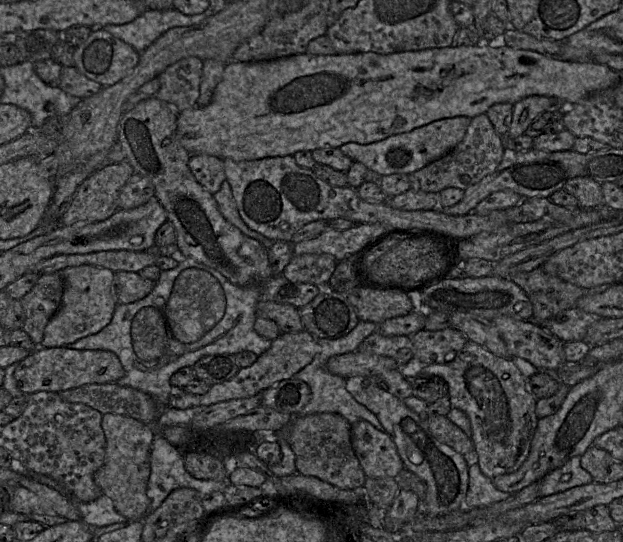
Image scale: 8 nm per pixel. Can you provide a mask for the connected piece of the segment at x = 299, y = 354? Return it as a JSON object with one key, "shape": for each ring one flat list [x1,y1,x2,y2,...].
{"shape":[[306,330,298,333,281,333,271,342,270,348,258,356,250,367,242,368,228,381,212,385,204,395,193,395,174,391,168,401,168,407,187,409,191,407,206,407,219,402,245,399,260,395,264,390,271,388,283,380,292,378,296,373,310,364,321,347,316,339]]}

